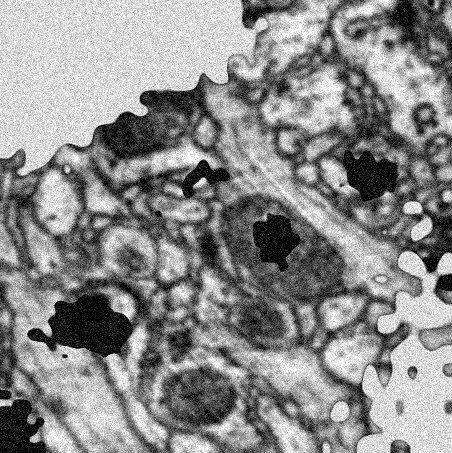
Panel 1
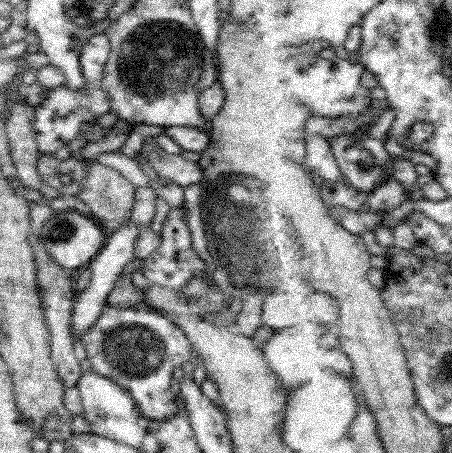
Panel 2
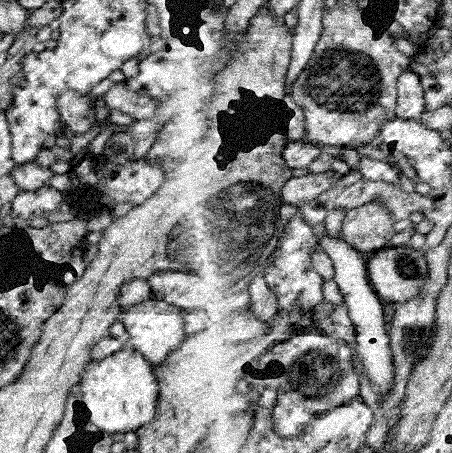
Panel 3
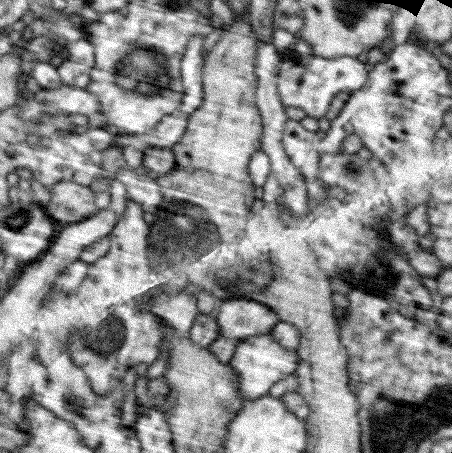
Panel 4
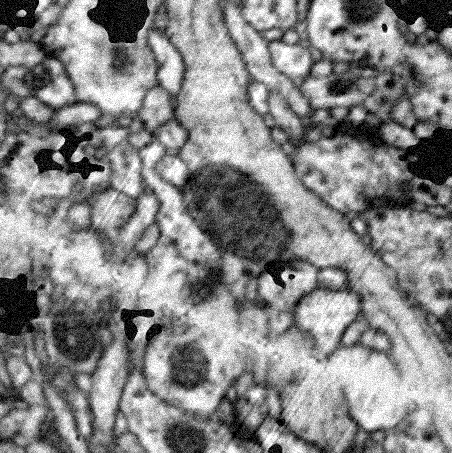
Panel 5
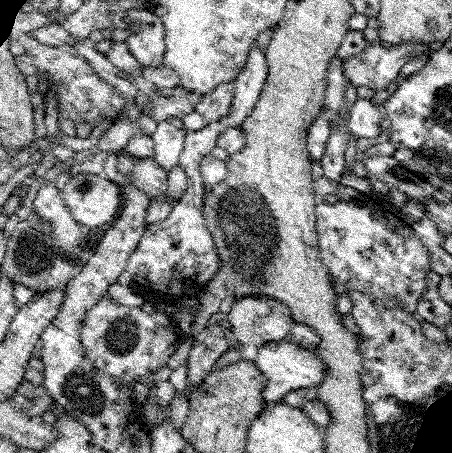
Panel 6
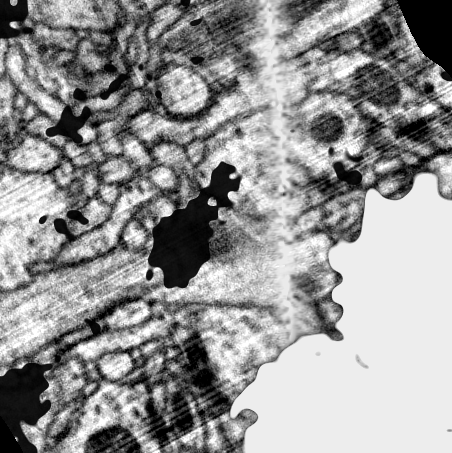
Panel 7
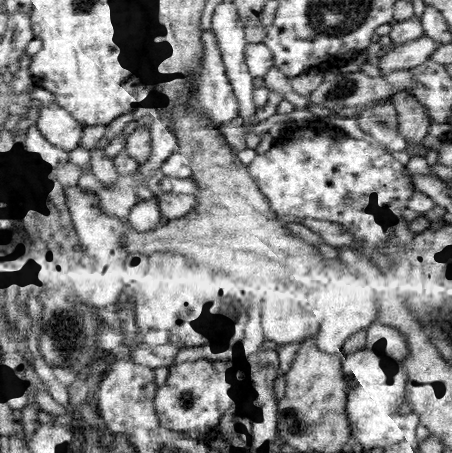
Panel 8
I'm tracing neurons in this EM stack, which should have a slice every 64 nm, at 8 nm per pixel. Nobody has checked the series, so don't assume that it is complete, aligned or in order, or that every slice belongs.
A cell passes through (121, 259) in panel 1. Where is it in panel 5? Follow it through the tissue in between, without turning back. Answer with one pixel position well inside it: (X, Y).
(110, 208)

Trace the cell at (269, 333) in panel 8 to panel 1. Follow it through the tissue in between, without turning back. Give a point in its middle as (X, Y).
(338, 312)

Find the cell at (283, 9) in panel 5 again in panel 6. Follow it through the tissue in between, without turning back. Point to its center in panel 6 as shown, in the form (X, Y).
(378, 66)

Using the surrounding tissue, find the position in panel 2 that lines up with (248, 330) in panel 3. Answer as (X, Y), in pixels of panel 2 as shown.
(211, 319)

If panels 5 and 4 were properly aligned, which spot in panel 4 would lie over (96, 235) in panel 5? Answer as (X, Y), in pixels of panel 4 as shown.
(54, 220)

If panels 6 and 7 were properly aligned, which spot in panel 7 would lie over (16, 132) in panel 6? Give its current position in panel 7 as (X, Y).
(110, 15)

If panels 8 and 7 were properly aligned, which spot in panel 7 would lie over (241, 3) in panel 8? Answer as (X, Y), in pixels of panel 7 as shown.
(57, 381)

